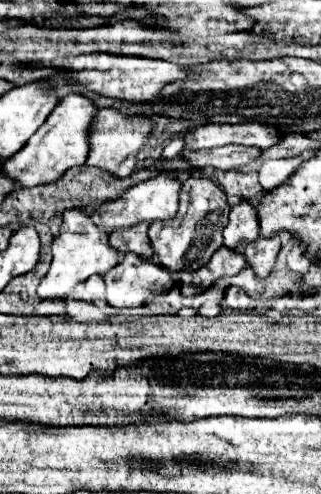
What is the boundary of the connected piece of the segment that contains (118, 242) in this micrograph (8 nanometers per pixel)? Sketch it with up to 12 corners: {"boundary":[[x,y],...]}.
{"boundary":[[145,222],[115,228],[109,244],[119,252],[151,258]]}

